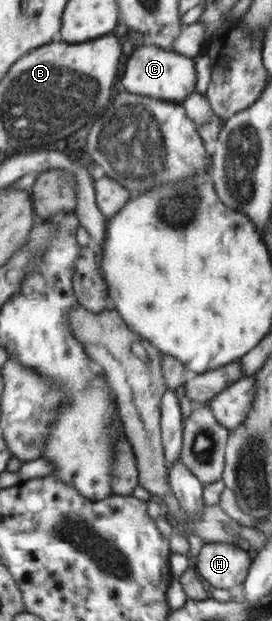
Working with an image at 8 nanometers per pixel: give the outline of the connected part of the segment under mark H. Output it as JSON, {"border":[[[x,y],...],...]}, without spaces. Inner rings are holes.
{"border":[[[204,544],[192,567],[206,585],[215,589],[231,588],[242,584],[252,563],[252,553],[231,544]]]}

